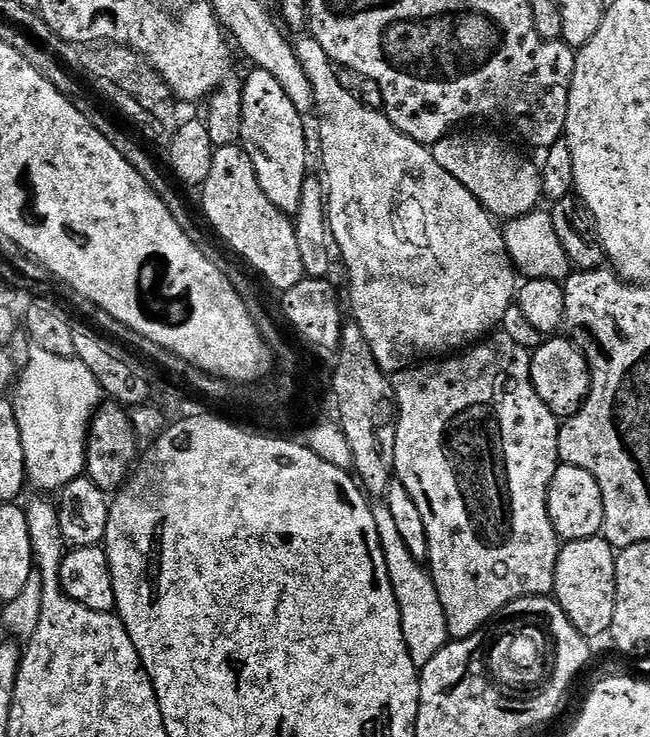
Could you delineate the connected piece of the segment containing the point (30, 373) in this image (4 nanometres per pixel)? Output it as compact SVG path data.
M32 346L28 349L28 361L19 373L14 384L14 403L18 430L22 434L22 450L24 451L24 471L29 485L41 488L41 493L59 493L70 482L85 475L85 464L89 456L89 425L102 404L102 389L98 378L90 374L90 366L71 356L50 354Z

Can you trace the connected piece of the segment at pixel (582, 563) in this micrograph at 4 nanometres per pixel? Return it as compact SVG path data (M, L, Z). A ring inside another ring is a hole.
M591 536L585 540L567 541L556 559L554 599L585 638L612 631L616 605L616 558L617 553L607 540Z

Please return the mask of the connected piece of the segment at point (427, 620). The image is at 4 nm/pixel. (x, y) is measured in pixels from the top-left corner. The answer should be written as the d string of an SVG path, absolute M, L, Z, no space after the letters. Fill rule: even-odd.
M387 506L377 507L375 514L378 538L402 614L402 634L406 638L410 658L416 663L417 669L422 669L426 662L430 662L430 658L434 658L434 654L438 654L438 650L442 650L450 643L446 614L442 610L442 598L438 596L431 571L421 561L416 560L414 554L410 554L410 550L406 550L406 542L402 540L402 534L398 534L394 514L390 514Z

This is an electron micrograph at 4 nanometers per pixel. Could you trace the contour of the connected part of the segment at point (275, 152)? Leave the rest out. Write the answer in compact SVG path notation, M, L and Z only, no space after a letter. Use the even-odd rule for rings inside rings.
M256 68L242 80L243 139L249 140L264 155L263 170L258 171L262 192L284 215L294 216L301 206L302 186L310 174L308 136L304 133L305 117L290 102L286 90L273 75Z

